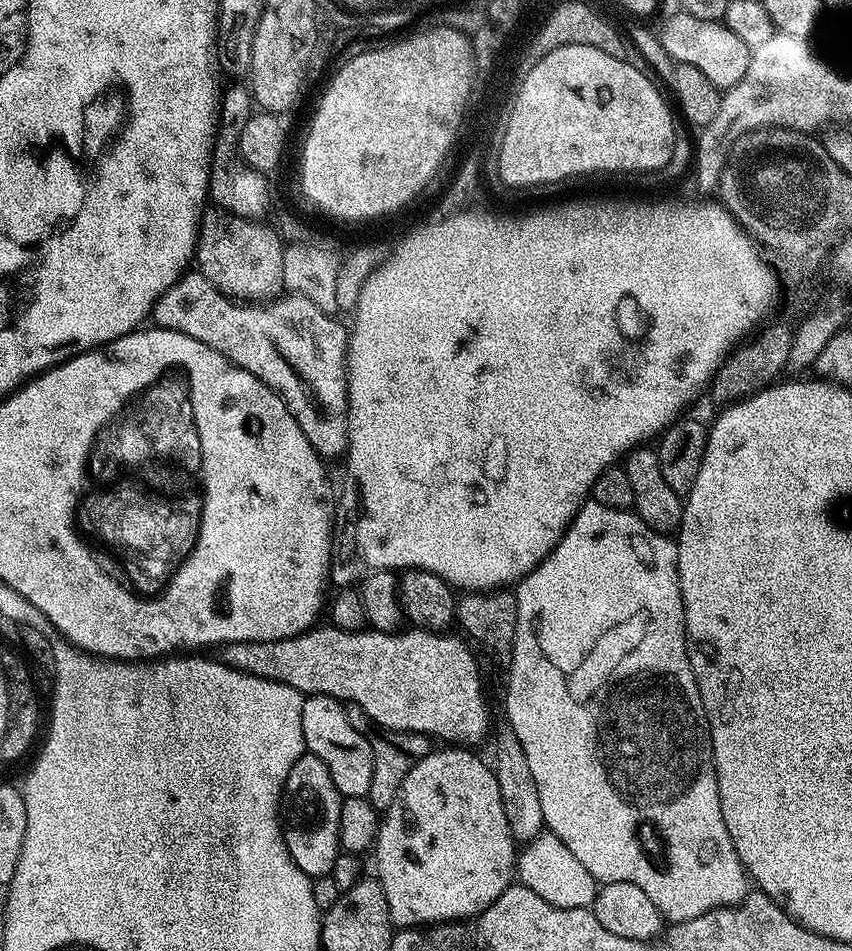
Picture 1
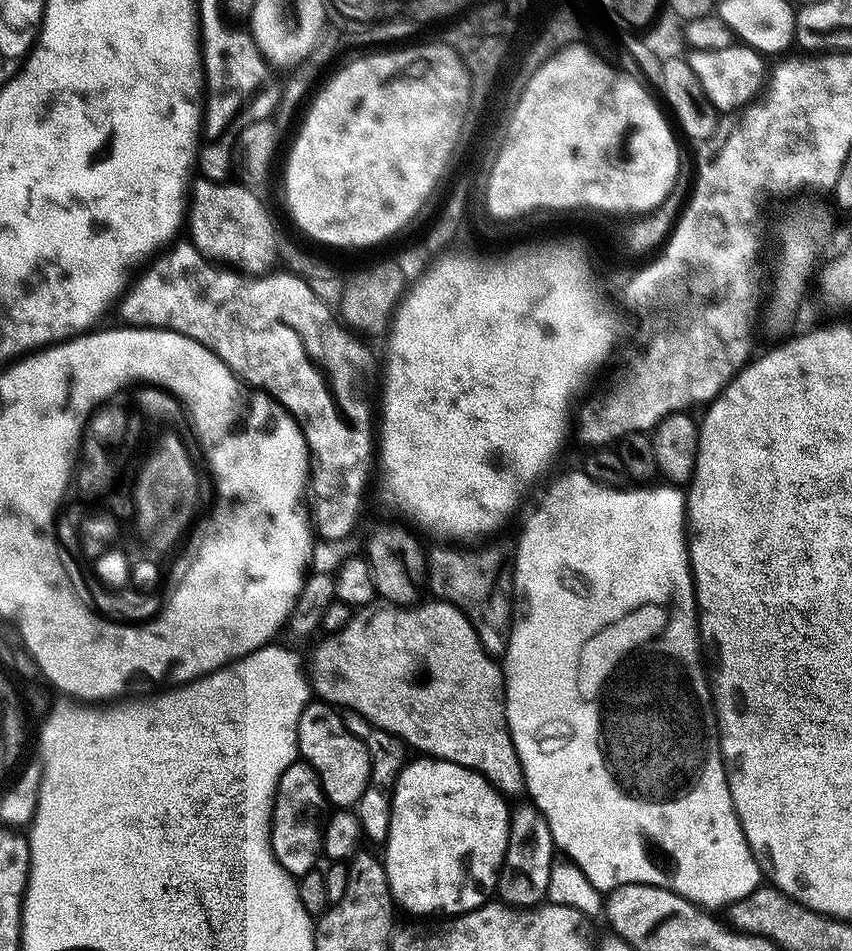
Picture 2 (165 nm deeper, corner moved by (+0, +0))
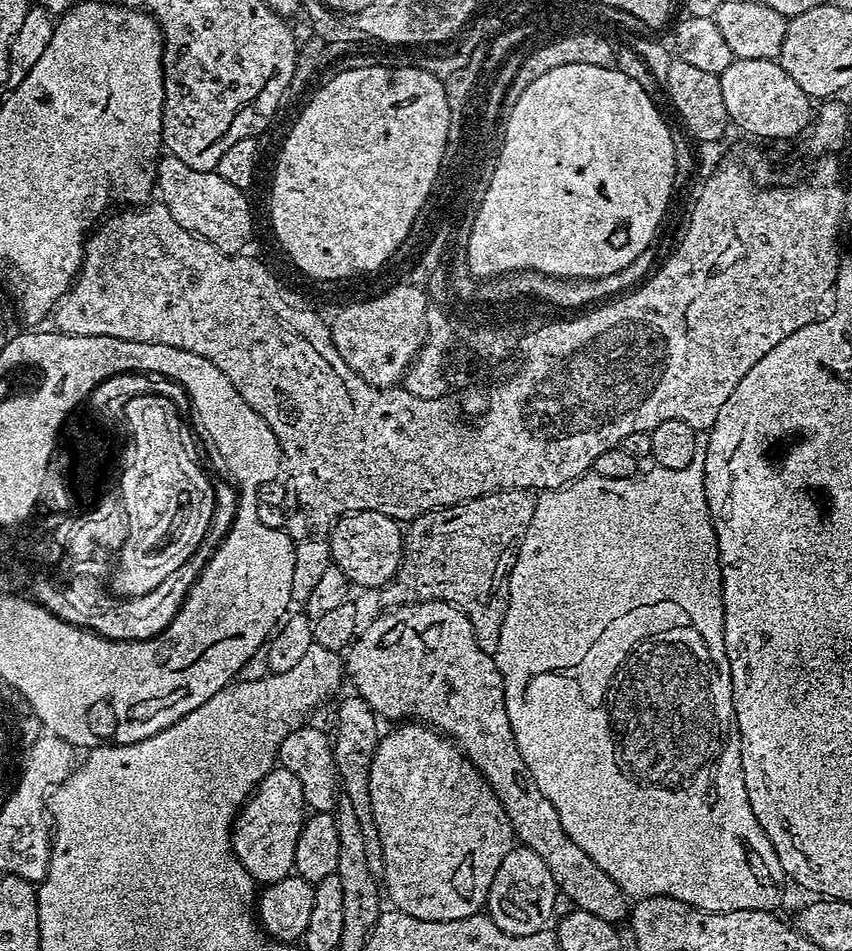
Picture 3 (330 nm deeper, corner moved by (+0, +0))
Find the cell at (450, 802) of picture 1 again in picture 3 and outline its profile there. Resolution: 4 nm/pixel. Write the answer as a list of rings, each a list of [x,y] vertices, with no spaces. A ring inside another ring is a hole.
[[[404,722],[393,732],[385,731],[380,738],[380,745],[376,747],[376,754],[372,759],[370,772],[370,800],[372,802],[372,818],[375,827],[380,829],[380,841],[384,847],[384,867],[382,880],[386,885],[386,892],[392,895],[392,900],[399,911],[410,914],[414,918],[423,920],[461,920],[467,916],[475,916],[488,903],[488,891],[494,882],[494,874],[498,874],[498,866],[502,866],[502,858],[514,847],[514,833],[512,823],[496,796],[495,790],[484,780],[479,769],[468,760],[463,747],[455,740],[423,722]]]

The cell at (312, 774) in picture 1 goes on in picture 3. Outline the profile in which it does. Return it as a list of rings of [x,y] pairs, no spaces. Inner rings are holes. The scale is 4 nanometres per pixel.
[[[277,766],[249,796],[234,825],[233,848],[254,880],[267,886],[276,880],[293,875],[296,863],[294,850],[306,819],[302,782],[290,770]]]

